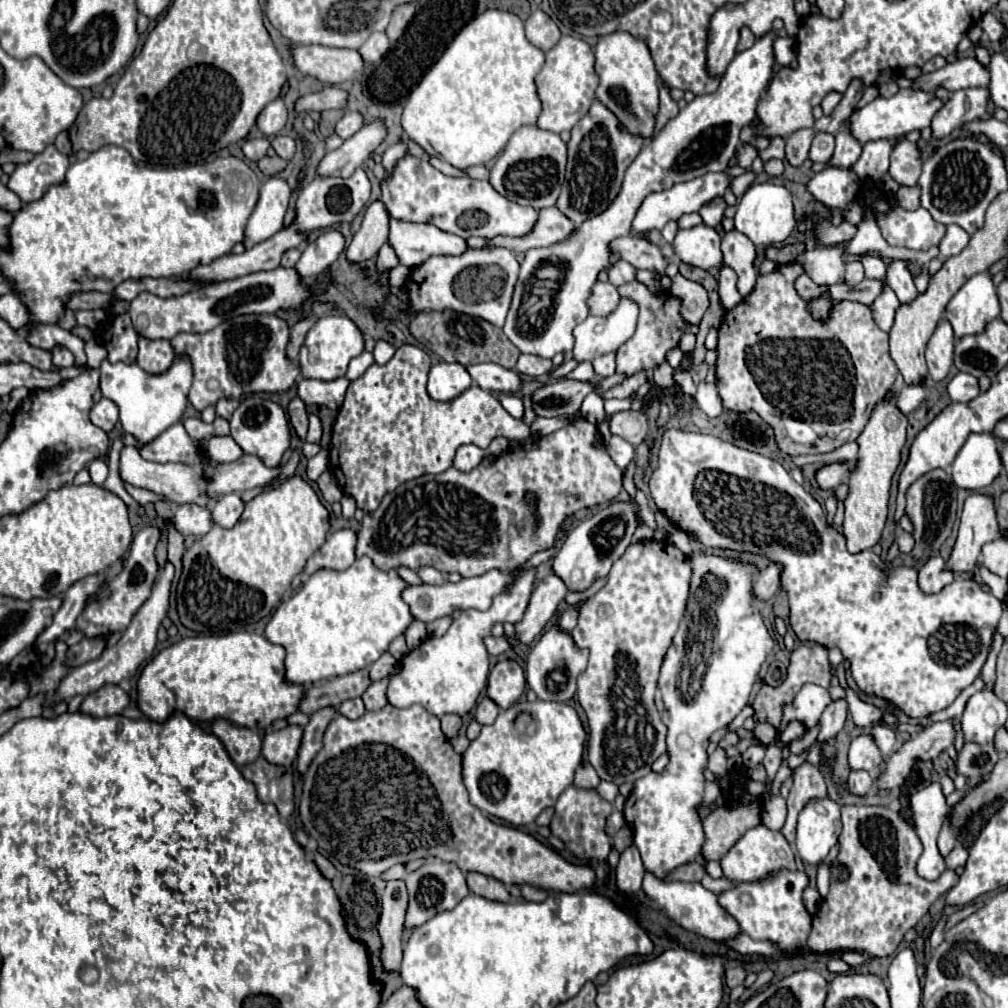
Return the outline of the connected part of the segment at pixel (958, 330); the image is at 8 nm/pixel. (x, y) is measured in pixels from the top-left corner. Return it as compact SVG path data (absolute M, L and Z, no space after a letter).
M978 273L968 279L950 299L944 315L954 327L956 341L964 335L978 335L984 331L984 327L1000 315L996 287L992 285L990 275Z

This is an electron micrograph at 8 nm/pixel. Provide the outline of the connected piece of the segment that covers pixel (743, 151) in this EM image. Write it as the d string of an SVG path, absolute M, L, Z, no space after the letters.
M740 145L738 151L736 151L736 157L738 157L738 165L740 165L740 167L750 169L752 161L758 157L758 151L756 151L752 145Z

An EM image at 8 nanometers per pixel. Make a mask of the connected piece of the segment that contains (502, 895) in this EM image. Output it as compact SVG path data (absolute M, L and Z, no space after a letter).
M468 873L466 875L466 881L468 881L468 887L474 895L480 895L484 899L490 899L490 901L502 901L502 903L508 903L512 897L510 893L506 891L506 887L488 877L488 875L482 875L482 873Z

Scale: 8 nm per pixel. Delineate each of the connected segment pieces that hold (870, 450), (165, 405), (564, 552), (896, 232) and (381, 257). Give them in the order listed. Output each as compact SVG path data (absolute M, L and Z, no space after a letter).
M880 401L864 431L856 439L860 445L858 463L850 475L850 493L844 501L844 527L842 533L846 537L846 547L850 553L860 553L872 549L882 535L886 513L888 513L888 497L890 497L890 481L900 463L900 451L906 439L906 417L896 409L892 401Z
M176 359L174 365L162 375L148 375L136 363L110 363L102 361L100 365L100 391L106 399L112 399L120 411L120 423L124 433L134 435L138 447L150 443L160 433L164 433L170 425L178 423L184 407L188 403L186 395L192 385L192 367L188 359Z
M614 499L608 507L580 521L578 527L566 537L558 555L554 557L554 563L552 563L554 573L564 579L568 589L576 589L576 591L588 589L594 581L610 573L612 563L620 559L626 547L632 543L632 535L640 523L642 523L642 515L636 501Z
M892 207L888 215L876 215L876 223L884 239L890 245L906 247L906 249L930 249L938 245L944 237L944 225L934 221L932 215L918 207L916 211L904 211L900 207Z
M382 247L380 253L376 255L376 269L378 269L380 273L384 273L386 269L392 269L392 267L396 267L396 265L398 265L398 259L396 259L394 251L392 251L390 247Z

